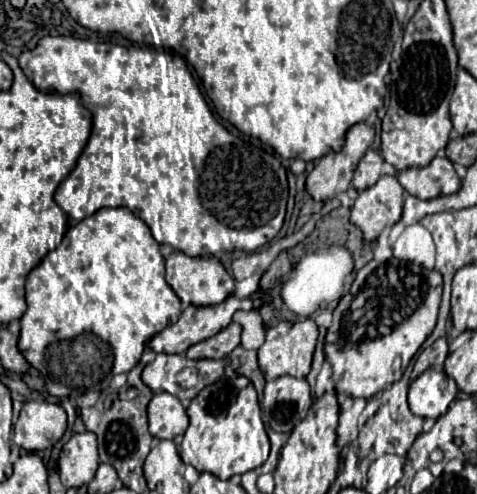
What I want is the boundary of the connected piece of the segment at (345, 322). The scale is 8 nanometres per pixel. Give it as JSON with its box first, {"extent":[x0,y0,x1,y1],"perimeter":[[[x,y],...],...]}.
{"extent":[326,260,442,398],"perimeter":[[[370,260],[362,270],[356,272],[350,292],[340,300],[334,310],[332,326],[326,334],[326,360],[332,364],[332,378],[336,382],[338,392],[346,392],[352,398],[372,398],[388,384],[394,384],[402,378],[406,366],[412,356],[424,344],[424,340],[432,334],[438,318],[438,306],[442,298],[442,276],[436,270],[426,270],[424,266],[404,262],[404,260],[388,260],[376,262]]]}

